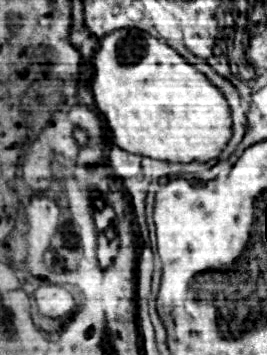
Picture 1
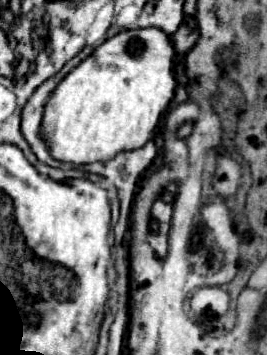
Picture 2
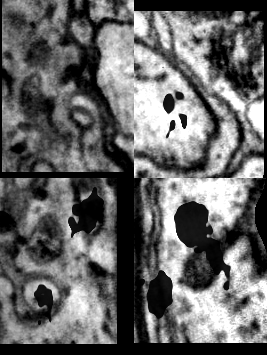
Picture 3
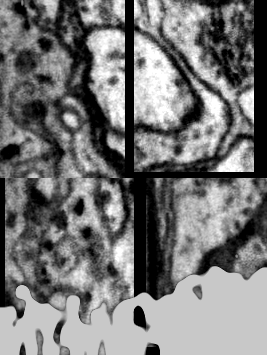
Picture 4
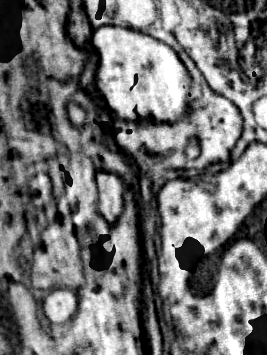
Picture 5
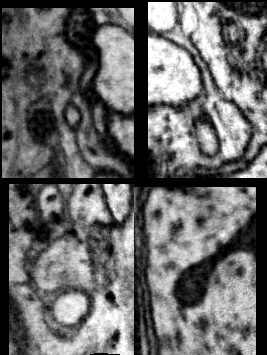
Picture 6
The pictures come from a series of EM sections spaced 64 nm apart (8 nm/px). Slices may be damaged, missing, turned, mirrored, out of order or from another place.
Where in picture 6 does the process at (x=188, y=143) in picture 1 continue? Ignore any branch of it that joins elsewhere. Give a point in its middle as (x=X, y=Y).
(x=154, y=71)

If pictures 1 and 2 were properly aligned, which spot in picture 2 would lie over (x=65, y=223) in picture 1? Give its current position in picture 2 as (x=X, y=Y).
(x=201, y=223)

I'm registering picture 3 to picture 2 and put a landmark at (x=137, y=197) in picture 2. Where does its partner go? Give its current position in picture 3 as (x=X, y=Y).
(x=112, y=185)

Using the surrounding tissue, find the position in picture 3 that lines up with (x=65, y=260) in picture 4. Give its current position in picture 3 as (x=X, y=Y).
(x=43, y=248)

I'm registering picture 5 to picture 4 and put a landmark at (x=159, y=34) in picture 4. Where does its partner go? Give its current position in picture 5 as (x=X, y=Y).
(x=172, y=40)

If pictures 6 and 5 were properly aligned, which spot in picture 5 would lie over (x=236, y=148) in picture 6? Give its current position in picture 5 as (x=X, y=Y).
(x=223, y=145)

